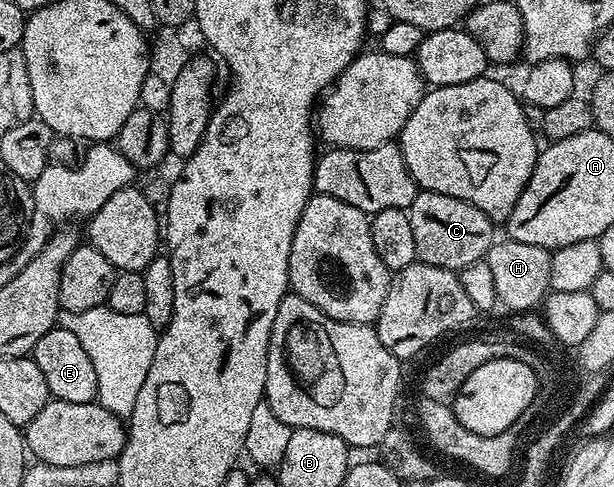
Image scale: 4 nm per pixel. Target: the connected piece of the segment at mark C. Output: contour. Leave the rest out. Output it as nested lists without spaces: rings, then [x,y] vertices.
[[[420,190],[407,211],[416,257],[421,262],[459,272],[481,261],[492,247],[494,223],[481,210],[474,208],[472,202],[458,200],[442,192]]]

